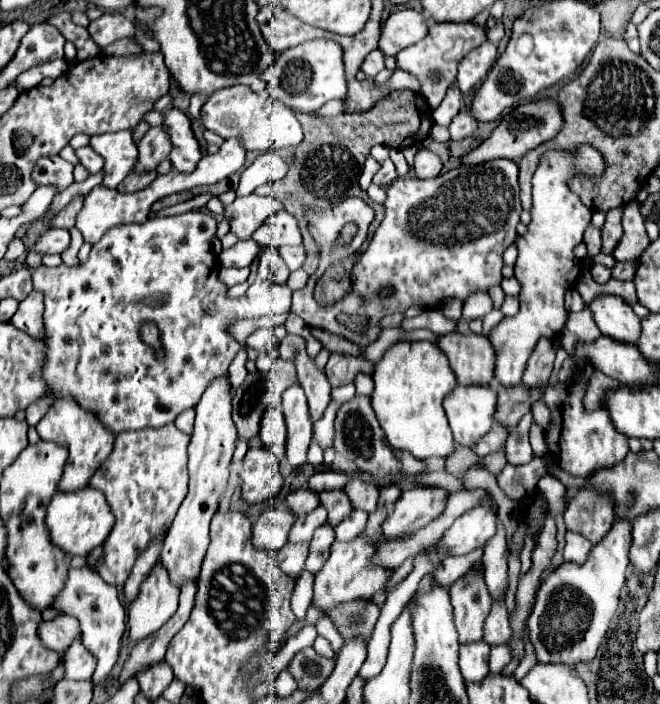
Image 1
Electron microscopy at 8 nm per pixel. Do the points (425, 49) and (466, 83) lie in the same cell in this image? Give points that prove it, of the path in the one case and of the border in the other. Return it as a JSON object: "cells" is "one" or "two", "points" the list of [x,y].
{"cells":"two","points":[[457,81],[457,67],[460,65],[460,62],[475,47],[478,47],[480,46],[480,44],[482,44],[482,42],[487,41]]}

